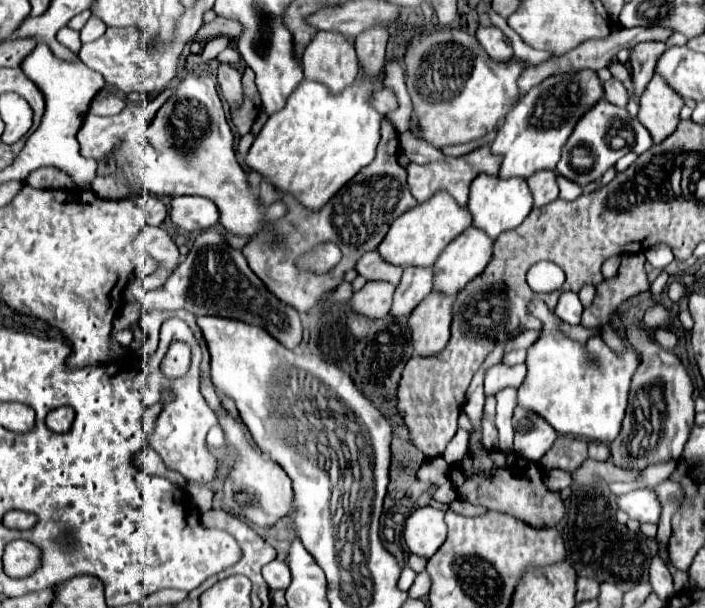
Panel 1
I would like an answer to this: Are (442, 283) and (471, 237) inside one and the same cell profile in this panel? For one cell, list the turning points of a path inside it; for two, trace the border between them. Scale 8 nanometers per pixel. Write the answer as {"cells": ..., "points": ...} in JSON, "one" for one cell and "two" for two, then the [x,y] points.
{"cells":"one","points":[[458,264]]}

